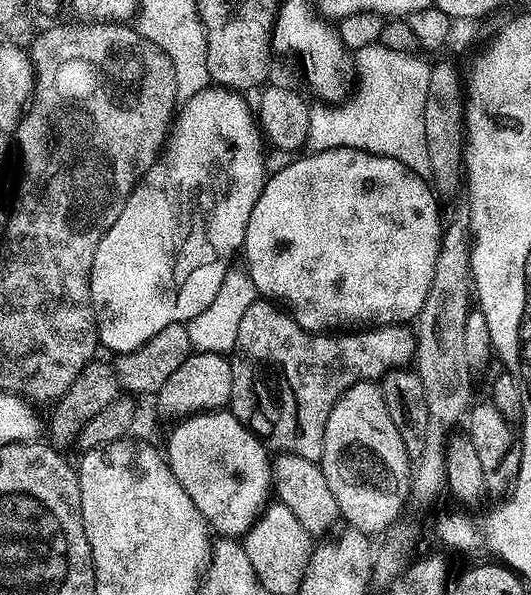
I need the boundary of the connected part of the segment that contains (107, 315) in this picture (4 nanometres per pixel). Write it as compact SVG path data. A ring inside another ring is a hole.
M209 88L192 99L185 101L179 107L178 113L170 127L168 141L162 151L162 156L157 158L155 164L144 173L141 181L136 183L136 189L126 200L126 208L122 208L122 216L114 220L114 224L98 240L98 248L94 252L94 264L90 272L90 296L92 297L92 310L96 314L98 327L98 342L101 347L113 350L113 355L129 354L142 344L146 344L162 328L179 322L187 323L198 312L206 312L210 304L214 304L214 296L218 296L218 288L222 288L222 280L229 270L233 269L235 260L241 253L246 236L246 224L250 224L250 212L254 212L254 204L258 204L258 196L262 192L266 181L266 169L264 170L265 143L262 141L262 131L254 117L254 110L244 103L243 93L227 88Z

